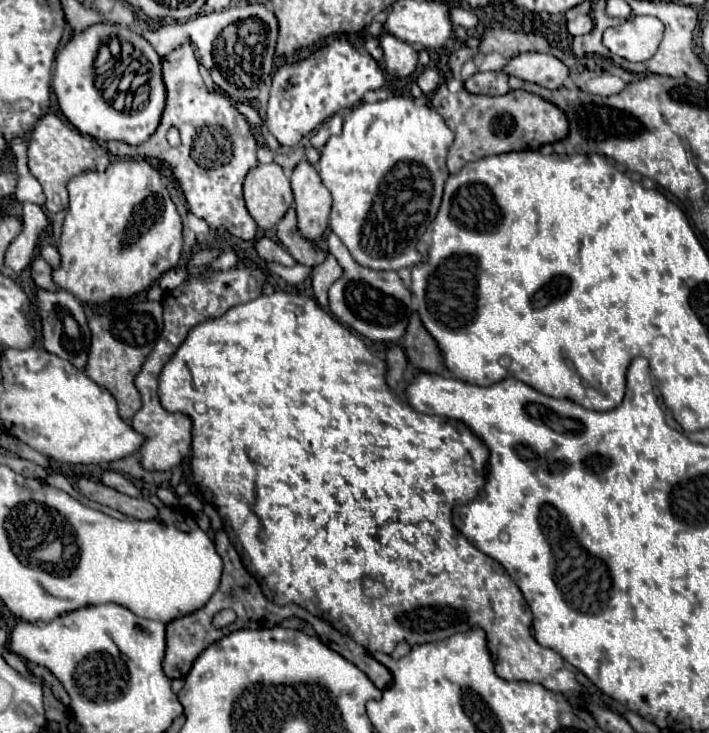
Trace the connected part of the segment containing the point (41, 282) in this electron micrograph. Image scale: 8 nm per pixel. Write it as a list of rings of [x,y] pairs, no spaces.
[[[35,259],[31,263],[31,271],[33,271],[33,281],[37,287],[47,289],[47,291],[57,291],[59,287],[53,283],[53,269],[47,265],[45,259]]]

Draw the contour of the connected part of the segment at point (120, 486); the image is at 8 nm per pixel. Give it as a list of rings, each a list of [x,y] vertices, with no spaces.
[[[105,471],[105,473],[101,475],[101,481],[103,481],[107,487],[117,489],[119,493],[125,493],[125,495],[129,495],[129,497],[139,497],[139,489],[137,489],[123,473]]]

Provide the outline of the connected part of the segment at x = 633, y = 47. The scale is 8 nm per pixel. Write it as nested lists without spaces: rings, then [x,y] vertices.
[[[629,17],[623,25],[603,33],[603,45],[627,61],[647,61],[657,51],[663,29],[657,17]]]

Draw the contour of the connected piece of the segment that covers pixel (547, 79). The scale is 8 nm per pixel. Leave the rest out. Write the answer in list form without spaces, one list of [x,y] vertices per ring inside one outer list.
[[[521,53],[509,59],[505,73],[537,83],[545,89],[559,89],[569,77],[569,69],[557,57],[545,53]]]

